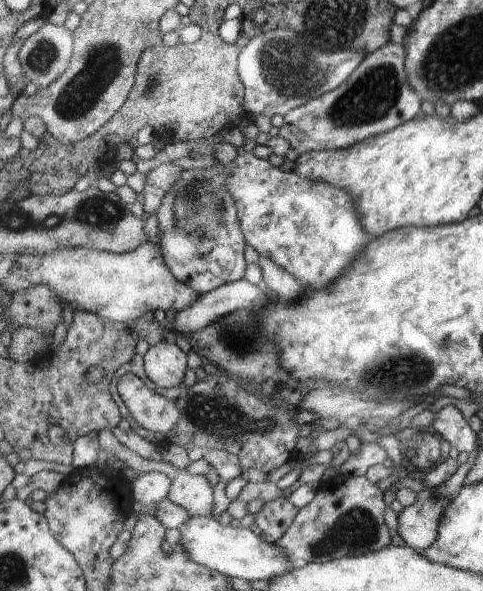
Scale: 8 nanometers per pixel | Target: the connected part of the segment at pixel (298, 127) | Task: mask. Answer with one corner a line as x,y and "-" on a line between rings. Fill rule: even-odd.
392,41
370,53
359,70
343,84
308,104
291,110
280,135
300,154
342,151
373,136
383,135
423,114
422,97
411,87
407,71
407,48

